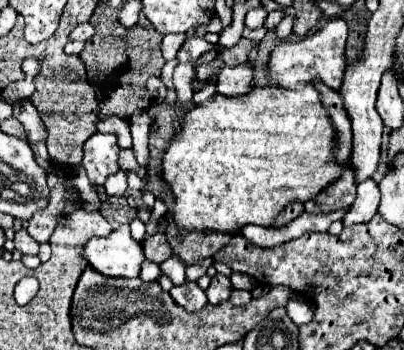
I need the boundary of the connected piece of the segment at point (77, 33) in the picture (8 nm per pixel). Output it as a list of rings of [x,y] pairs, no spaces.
[[[79,24],[69,34],[69,40],[89,40],[93,34],[95,34],[95,30],[93,30],[91,24]]]

